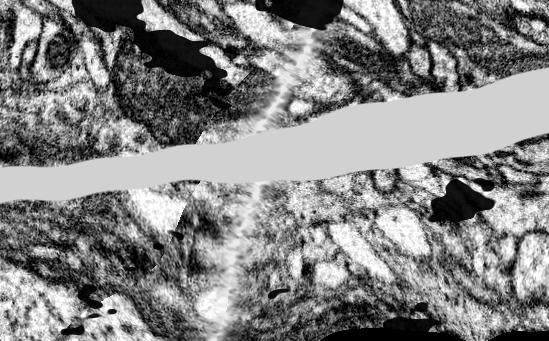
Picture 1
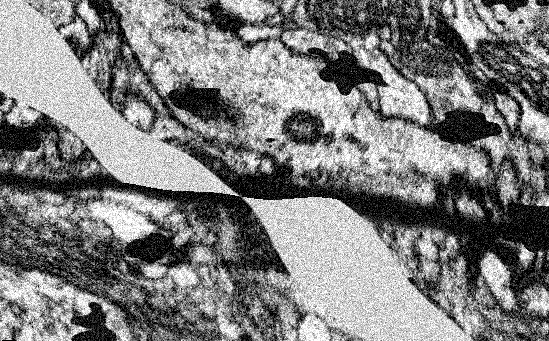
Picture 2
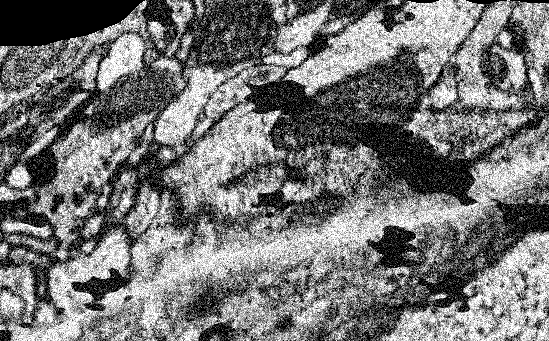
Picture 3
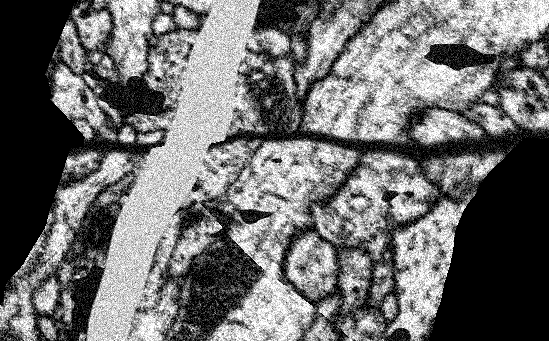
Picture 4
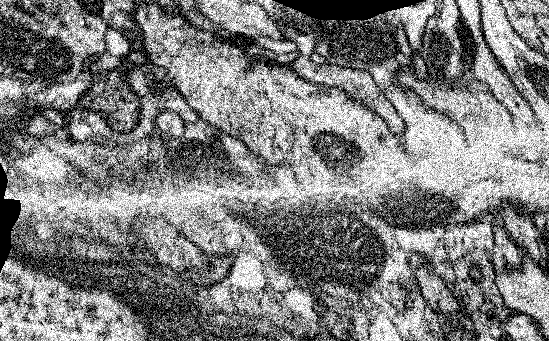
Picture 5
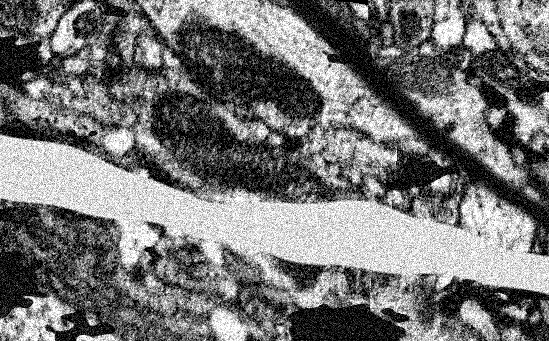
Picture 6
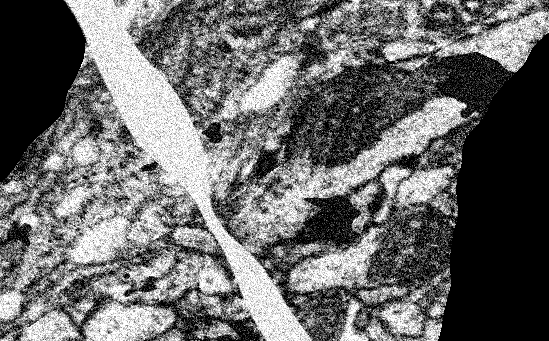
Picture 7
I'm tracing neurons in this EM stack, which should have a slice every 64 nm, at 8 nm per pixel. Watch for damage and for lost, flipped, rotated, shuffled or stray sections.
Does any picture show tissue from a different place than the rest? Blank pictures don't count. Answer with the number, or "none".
4

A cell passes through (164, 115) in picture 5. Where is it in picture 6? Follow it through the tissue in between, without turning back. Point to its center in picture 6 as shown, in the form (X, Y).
(148, 53)

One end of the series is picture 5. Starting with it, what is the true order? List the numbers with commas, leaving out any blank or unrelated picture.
5, 2, 6, 3, 7, 1

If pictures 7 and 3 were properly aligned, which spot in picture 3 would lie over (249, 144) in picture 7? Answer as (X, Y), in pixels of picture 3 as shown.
(302, 196)

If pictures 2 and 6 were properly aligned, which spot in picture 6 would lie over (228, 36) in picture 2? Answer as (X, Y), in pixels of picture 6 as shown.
(253, 0)

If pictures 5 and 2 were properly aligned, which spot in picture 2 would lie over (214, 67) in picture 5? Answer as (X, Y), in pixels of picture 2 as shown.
(193, 58)

